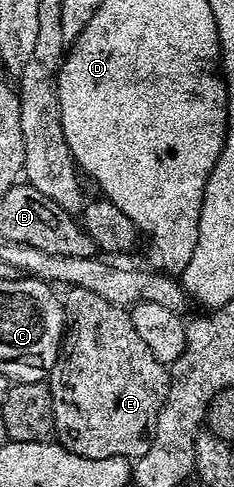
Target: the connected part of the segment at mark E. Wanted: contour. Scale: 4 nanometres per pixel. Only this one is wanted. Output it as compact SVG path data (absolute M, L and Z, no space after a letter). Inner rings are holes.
M82 287L72 288L68 293L70 294L69 300L66 298L63 303L67 326L61 340L61 354L58 355L57 364L53 366L53 372L49 374L47 380L53 402L53 429L56 442L60 443L62 447L66 447L71 453L83 457L102 459L103 457L119 457L121 455L124 459L136 461L143 453L147 453L147 449L151 449L153 434L157 432L157 418L163 409L163 401L167 397L167 389L169 388L169 367L159 362L155 353L151 353L147 341L143 341L143 337L139 337L139 333L135 333L135 325L126 308L111 305L111 301L99 297L99 293L91 293Z

